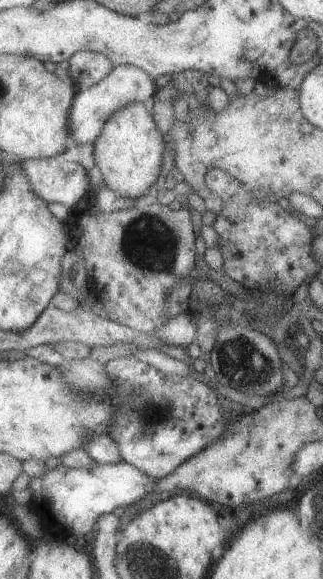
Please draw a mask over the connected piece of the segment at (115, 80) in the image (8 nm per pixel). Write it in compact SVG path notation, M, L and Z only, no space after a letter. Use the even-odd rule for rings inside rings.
M129 64L116 66L97 85L86 90L79 90L70 115L71 141L78 147L84 143L95 142L113 114L133 102L141 102L150 106L156 90L155 78L150 76L142 67Z

